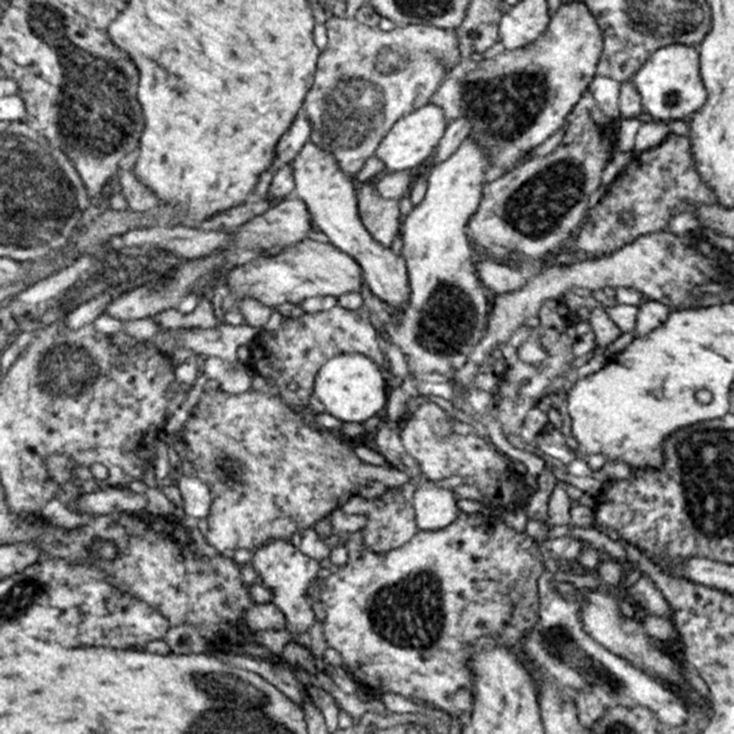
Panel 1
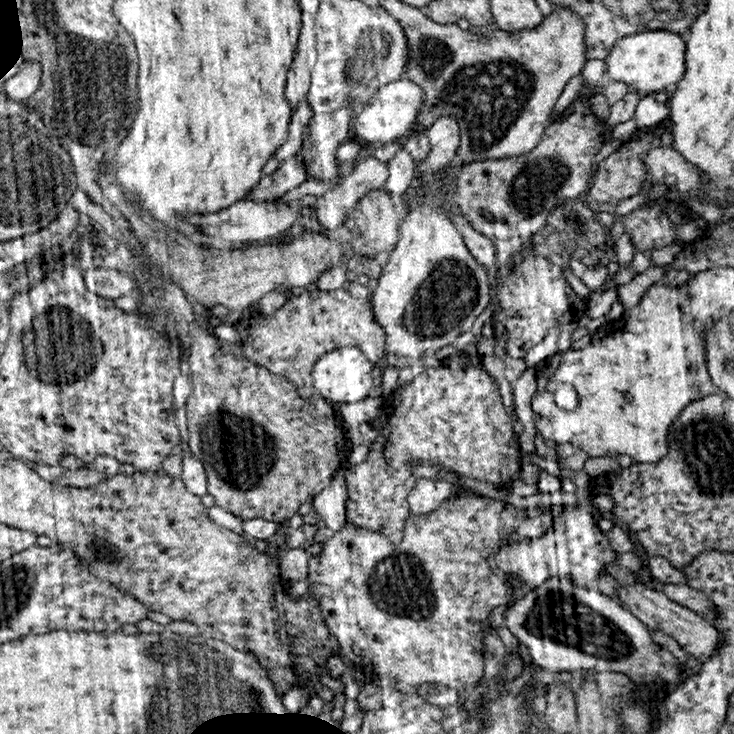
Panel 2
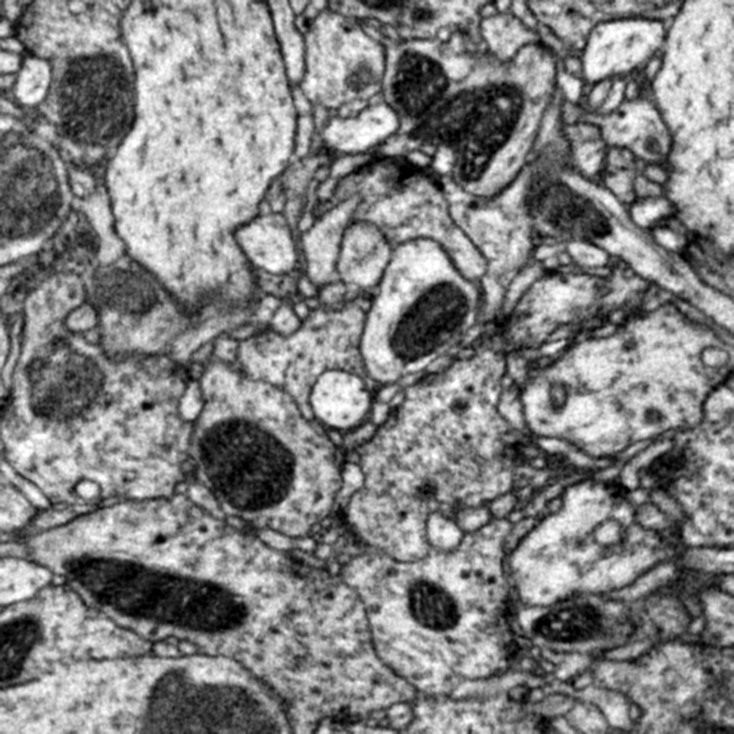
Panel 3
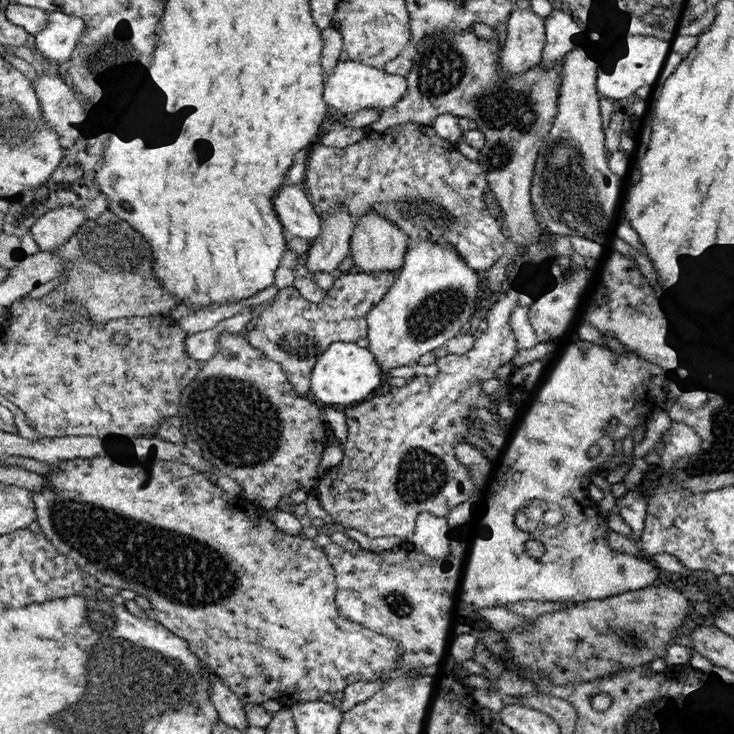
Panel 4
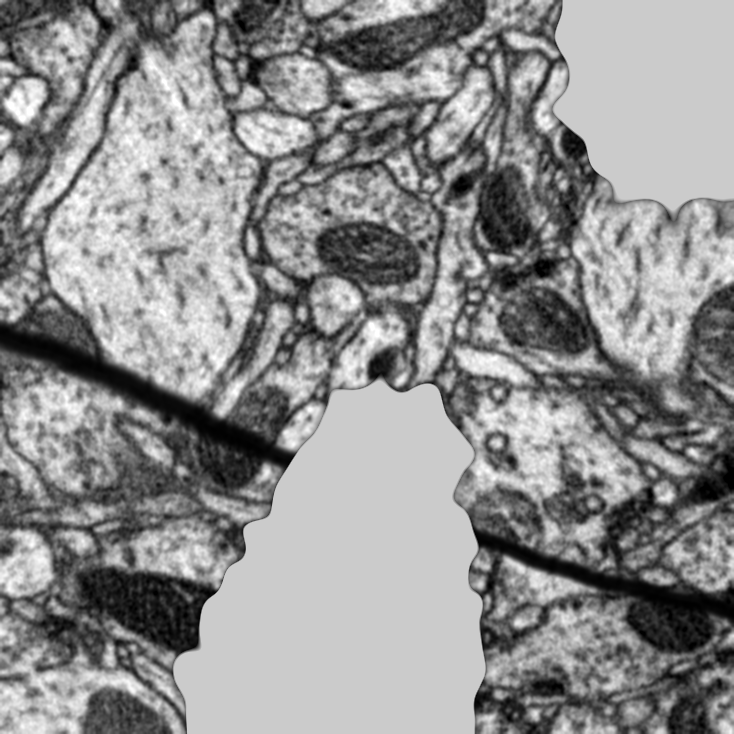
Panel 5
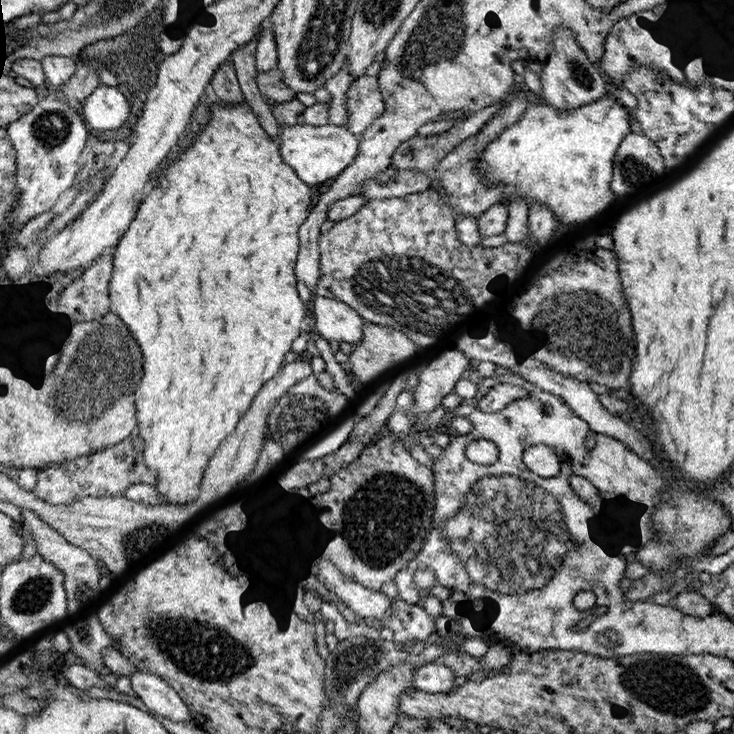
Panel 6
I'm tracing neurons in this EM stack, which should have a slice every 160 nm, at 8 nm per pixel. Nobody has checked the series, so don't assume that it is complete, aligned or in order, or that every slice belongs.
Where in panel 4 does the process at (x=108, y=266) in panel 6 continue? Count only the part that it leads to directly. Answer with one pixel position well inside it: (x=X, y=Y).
(x=52, y=231)

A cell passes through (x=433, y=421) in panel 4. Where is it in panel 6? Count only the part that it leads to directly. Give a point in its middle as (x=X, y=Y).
(x=374, y=519)

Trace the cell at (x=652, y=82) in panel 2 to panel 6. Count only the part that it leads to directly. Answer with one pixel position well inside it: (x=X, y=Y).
(x=561, y=159)

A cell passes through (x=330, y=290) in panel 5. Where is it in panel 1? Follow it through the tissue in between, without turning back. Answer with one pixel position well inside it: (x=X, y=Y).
(x=381, y=216)

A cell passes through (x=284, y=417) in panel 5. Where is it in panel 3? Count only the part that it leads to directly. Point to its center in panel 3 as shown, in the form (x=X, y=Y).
(x=328, y=340)

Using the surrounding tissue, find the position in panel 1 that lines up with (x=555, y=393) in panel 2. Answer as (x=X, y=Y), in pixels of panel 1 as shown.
(x=566, y=422)

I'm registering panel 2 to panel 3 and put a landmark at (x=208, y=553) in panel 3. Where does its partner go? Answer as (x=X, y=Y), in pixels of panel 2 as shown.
(x=189, y=532)

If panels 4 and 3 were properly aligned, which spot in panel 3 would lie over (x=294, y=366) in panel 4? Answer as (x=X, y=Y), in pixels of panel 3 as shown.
(x=293, y=400)

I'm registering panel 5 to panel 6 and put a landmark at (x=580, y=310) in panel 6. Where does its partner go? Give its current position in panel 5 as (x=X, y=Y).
(x=533, y=306)

